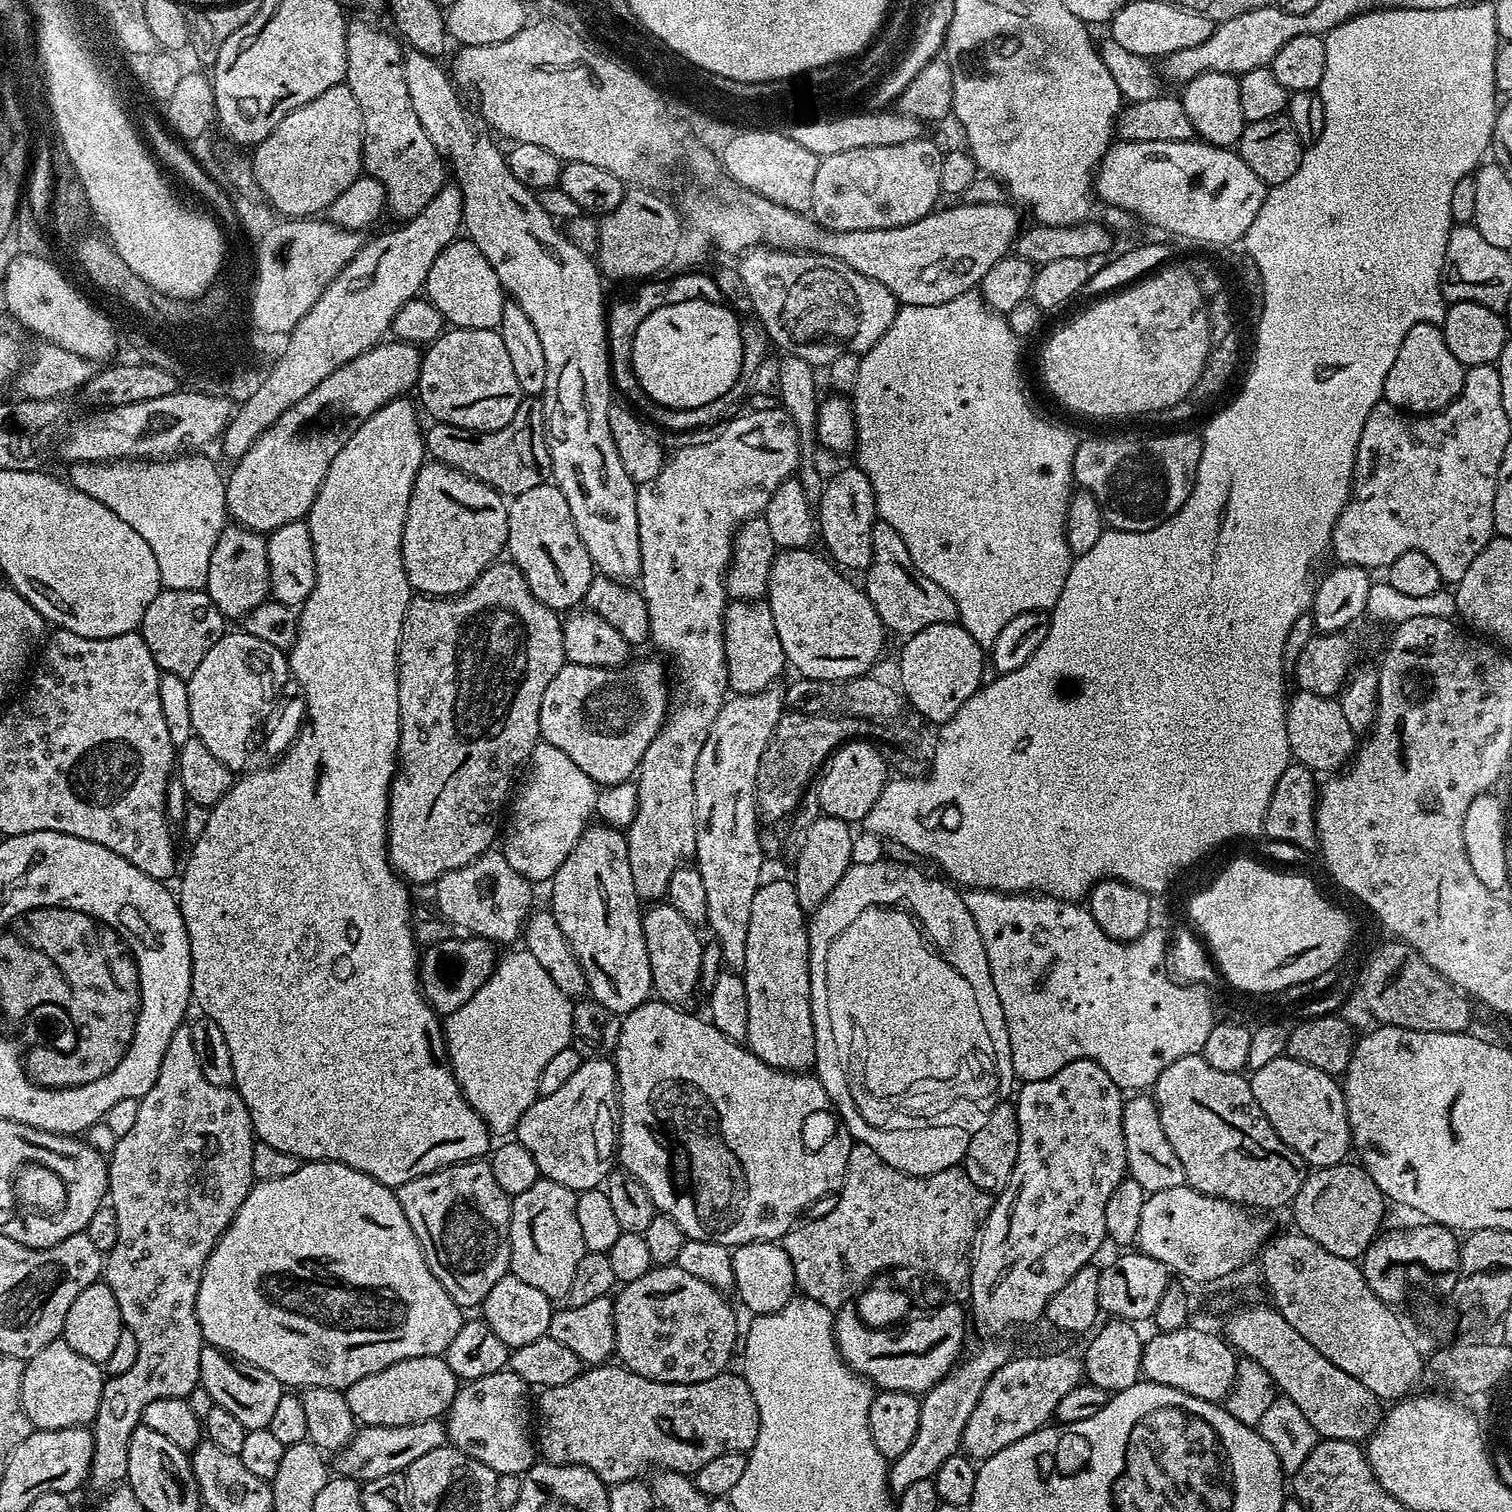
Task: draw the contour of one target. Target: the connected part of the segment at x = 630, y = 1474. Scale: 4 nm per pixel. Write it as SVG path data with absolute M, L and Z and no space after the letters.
M605 1362L599 1366L581 1370L578 1378L570 1378L570 1382L562 1382L562 1386L545 1388L539 1393L540 1396L540 1438L538 1434L538 1452L547 1463L550 1464L577 1464L588 1468L605 1486L621 1484L627 1480L635 1480L641 1475L644 1464L656 1464L657 1469L669 1472L682 1472L695 1474L699 1468L706 1466L713 1458L719 1458L721 1454L731 1452L749 1453L752 1451L754 1442L758 1438L760 1429L760 1411L754 1402L754 1394L750 1394L750 1386L744 1380L743 1375L732 1373L732 1370L720 1372L714 1378L706 1378L706 1382L694 1382L693 1384L667 1384L666 1382L654 1382L650 1378L642 1378L642 1374L634 1374L629 1368L617 1366L612 1362Z

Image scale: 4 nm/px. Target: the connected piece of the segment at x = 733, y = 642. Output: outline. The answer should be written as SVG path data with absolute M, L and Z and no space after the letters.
M763 599L732 600L724 609L724 649L728 663L728 687L737 696L758 694L773 687L786 669L782 642L774 630L774 614Z

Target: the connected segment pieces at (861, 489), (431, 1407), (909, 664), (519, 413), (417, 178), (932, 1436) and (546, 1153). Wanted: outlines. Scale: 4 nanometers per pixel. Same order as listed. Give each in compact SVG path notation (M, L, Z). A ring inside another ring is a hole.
M851 467L834 473L832 477L829 475L820 490L818 536L824 539L829 552L827 555L833 564L849 573L863 573L872 561L872 526L877 519L876 499L870 478L866 478L860 467Z
M443 1356L406 1358L378 1370L378 1374L366 1374L350 1387L343 1389L346 1406L360 1426L410 1426L414 1422L439 1420L448 1412L458 1391L454 1370L446 1366Z
M959 622L926 626L926 630L918 630L918 634L907 637L903 644L899 687L912 712L916 711L925 721L943 726L981 688L985 679L985 649L970 638Z
M521 399L514 418L510 418L510 422L506 422L506 426L502 426L502 430L473 434L453 424L436 422L431 426L433 428L429 432L427 429L424 436L424 447L427 455L435 463L457 468L459 472L465 472L468 476L474 477L475 480L480 480L483 484L490 485L491 488L505 498L517 496L526 490L534 490L534 486L545 483L551 477L552 463L550 462L550 454L546 443L542 404L539 399Z
M364 20L347 21L346 74L344 79L358 98L358 110L362 110L364 127L363 171L373 176L388 195L386 208L400 216L401 221L411 220L442 190L446 183L446 161L439 150L426 138L414 106L410 106L410 94L406 91L402 44L391 31L379 32Z
M992 1340L986 1341L984 1348L976 1348L970 1352L929 1392L923 1393L918 1414L918 1434L914 1434L914 1442L910 1442L910 1447L897 1460L891 1461L888 1470L888 1487L893 1493L899 1494L914 1482L933 1479L938 1466L942 1466L946 1458L961 1451L966 1422L970 1422L970 1414L974 1414L978 1398L982 1398L986 1382L990 1382L996 1371L1010 1359L1010 1352Z
M581 1059L576 1073L554 1094L537 1096L535 1102L522 1114L516 1124L515 1143L530 1150L534 1162L538 1162L541 1177L566 1186L577 1194L601 1187L613 1171L618 1156L618 1093L616 1090L616 1065L611 1059Z

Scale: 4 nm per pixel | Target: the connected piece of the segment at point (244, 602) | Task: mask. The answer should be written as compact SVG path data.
M229 523L222 530L214 550L210 554L210 570L206 591L214 606L229 621L239 621L270 596L270 566L268 565L268 541L261 533Z

